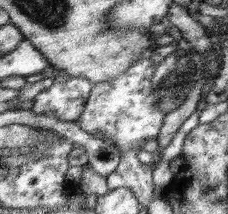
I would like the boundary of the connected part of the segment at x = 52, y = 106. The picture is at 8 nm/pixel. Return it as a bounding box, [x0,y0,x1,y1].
[32,76,93,121]

